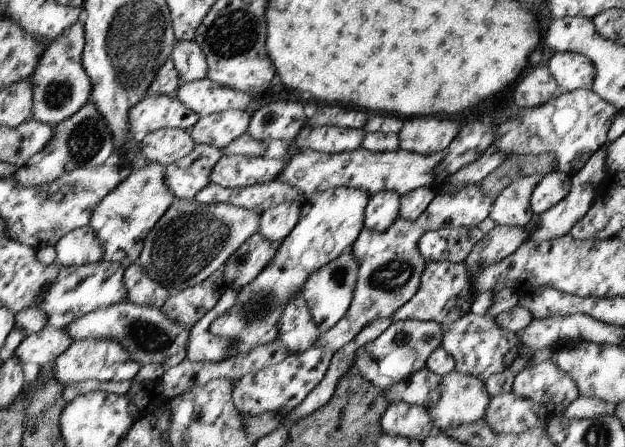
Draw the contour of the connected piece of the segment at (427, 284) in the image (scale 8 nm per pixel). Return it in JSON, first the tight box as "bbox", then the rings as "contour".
{"bbox":[393,262,476,325],"contour":[[[431,262],[427,263],[421,279],[421,287],[398,311],[395,311],[393,319],[402,321],[415,319],[422,321],[435,321],[441,325],[448,325],[470,312],[476,294],[470,284],[469,273],[465,263]]]}

